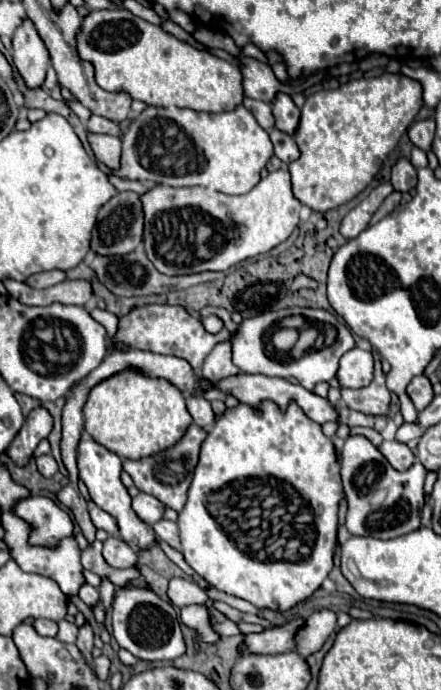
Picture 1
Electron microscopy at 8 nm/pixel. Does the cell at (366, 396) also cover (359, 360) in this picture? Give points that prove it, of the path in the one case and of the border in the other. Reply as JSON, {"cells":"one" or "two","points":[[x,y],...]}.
{"cells":"two","points":[[336,377],[344,388],[360,389],[369,385],[373,380],[375,357]]}

